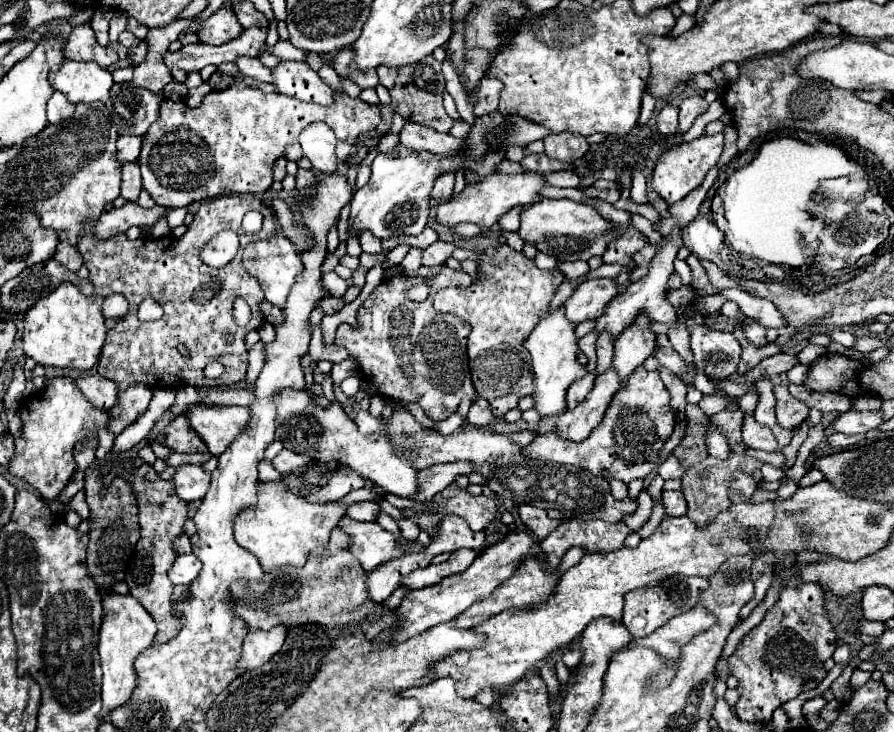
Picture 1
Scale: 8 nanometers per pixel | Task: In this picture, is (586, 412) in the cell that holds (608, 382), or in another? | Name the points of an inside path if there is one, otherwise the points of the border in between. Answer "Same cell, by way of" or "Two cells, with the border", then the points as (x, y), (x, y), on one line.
Same cell, by way of (597, 397)

